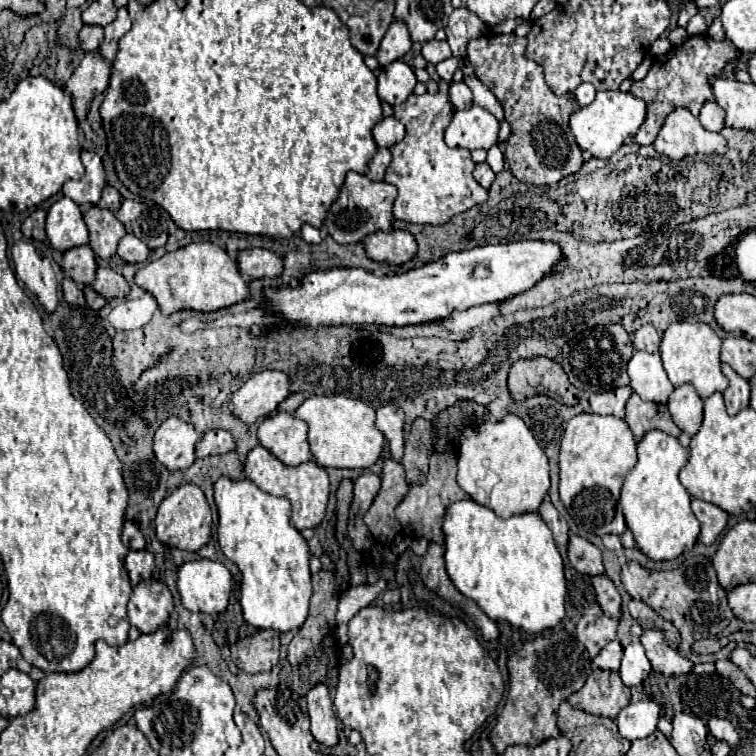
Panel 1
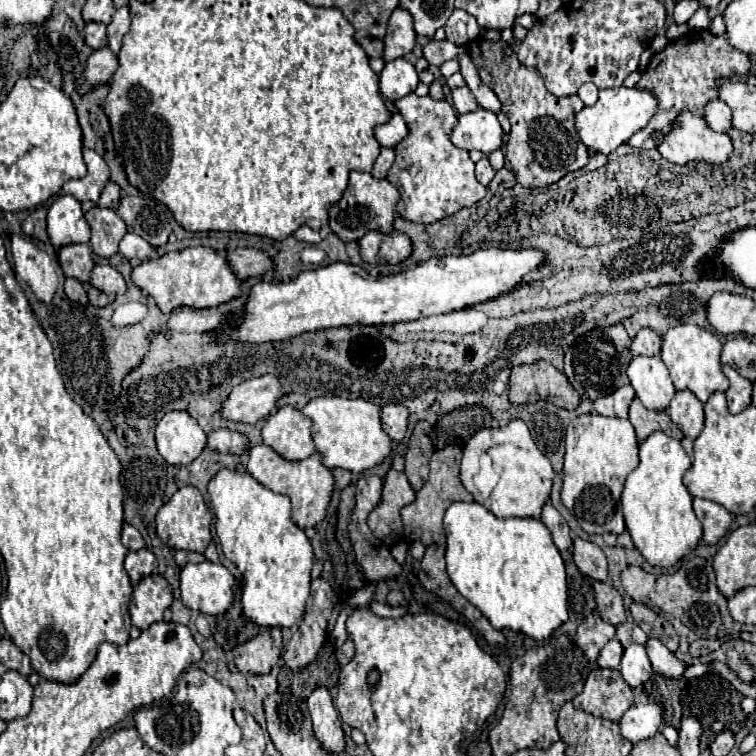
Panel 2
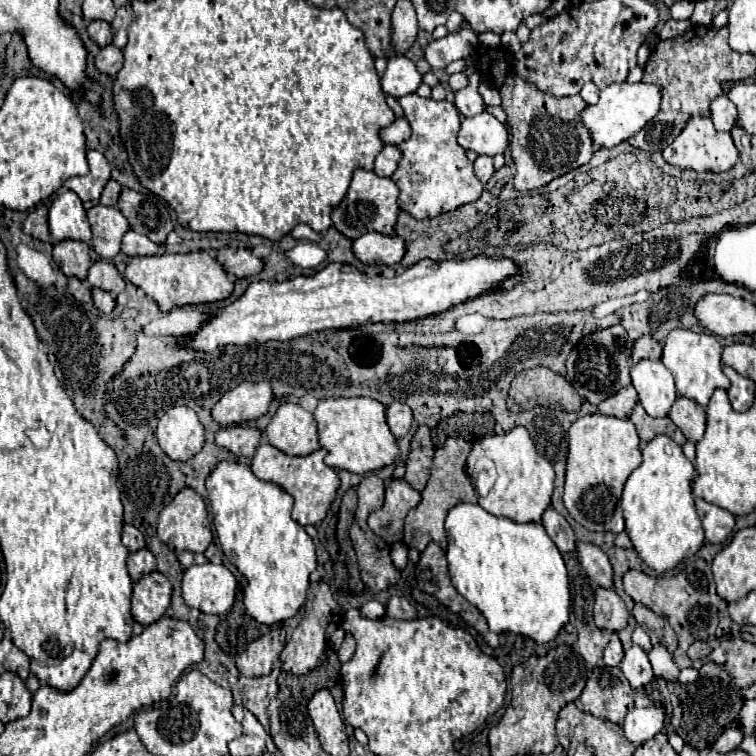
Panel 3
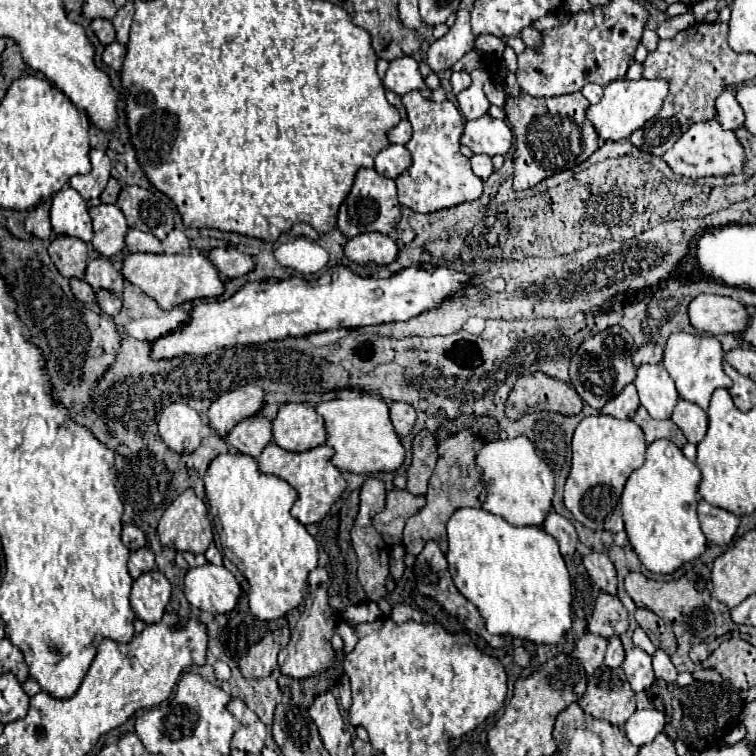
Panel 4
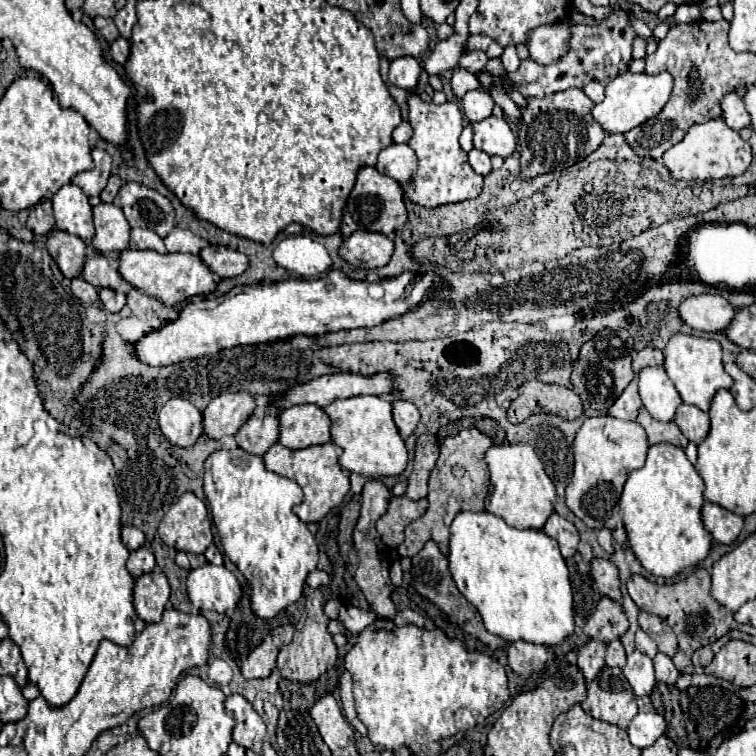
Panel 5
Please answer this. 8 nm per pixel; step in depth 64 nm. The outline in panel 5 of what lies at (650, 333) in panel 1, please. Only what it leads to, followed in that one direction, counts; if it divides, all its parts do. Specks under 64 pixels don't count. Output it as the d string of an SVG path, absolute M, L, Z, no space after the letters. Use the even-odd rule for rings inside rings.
M644 348L644 350L640 350L640 352L634 354L632 370L634 370L634 374L640 374L640 370L646 368L646 366L662 366L662 364L664 364L664 354L662 354L662 350Z

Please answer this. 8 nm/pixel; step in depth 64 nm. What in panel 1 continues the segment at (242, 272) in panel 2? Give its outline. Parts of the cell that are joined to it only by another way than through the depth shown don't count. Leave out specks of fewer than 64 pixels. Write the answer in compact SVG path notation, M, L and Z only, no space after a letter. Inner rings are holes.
M264 248L240 250L236 262L244 278L274 278L282 274L282 258Z

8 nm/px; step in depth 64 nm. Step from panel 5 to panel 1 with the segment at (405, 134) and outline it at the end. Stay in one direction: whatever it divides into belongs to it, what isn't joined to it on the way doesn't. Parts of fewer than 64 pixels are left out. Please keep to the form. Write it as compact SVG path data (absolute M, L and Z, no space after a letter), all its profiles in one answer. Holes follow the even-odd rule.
M390 116L390 118L384 118L382 122L378 122L374 126L372 134L380 148L390 148L404 138L404 124L400 124L400 120L396 120L394 116Z

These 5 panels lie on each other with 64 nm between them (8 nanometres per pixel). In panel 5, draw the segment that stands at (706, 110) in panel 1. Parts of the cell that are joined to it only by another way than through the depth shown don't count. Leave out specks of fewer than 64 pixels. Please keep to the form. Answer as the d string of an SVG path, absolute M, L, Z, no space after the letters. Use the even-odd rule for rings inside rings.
M732 92L732 94L726 94L722 98L722 118L726 120L726 124L734 130L742 130L746 126L750 126L752 118L748 116L748 110L744 108L744 102L742 102L742 96Z

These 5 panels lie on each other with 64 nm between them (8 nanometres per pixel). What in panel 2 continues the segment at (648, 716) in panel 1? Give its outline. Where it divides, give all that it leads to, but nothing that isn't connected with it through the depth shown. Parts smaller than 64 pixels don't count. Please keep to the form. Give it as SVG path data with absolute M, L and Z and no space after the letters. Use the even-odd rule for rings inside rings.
M654 702L634 704L628 708L620 720L620 730L626 740L638 744L646 738L652 738L662 724L662 708Z

